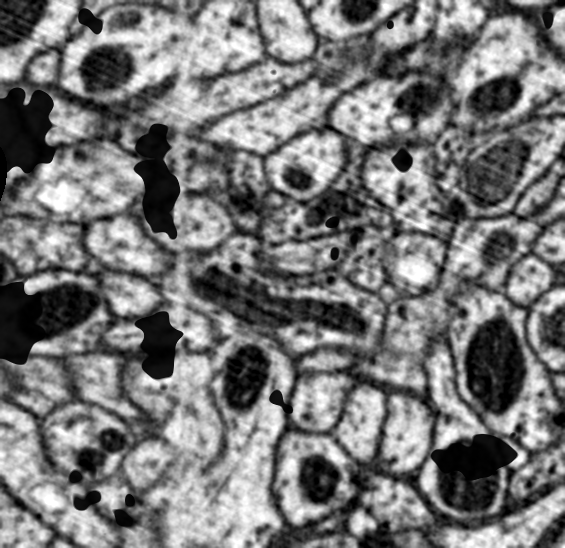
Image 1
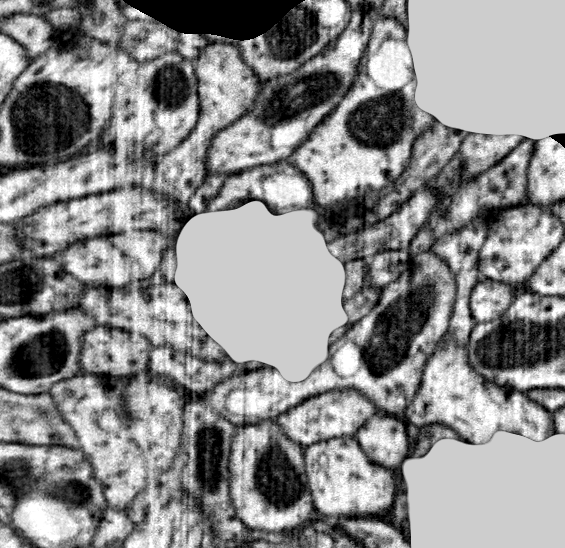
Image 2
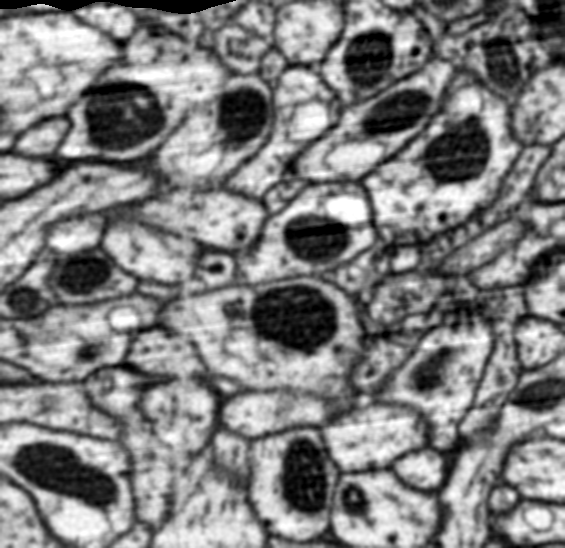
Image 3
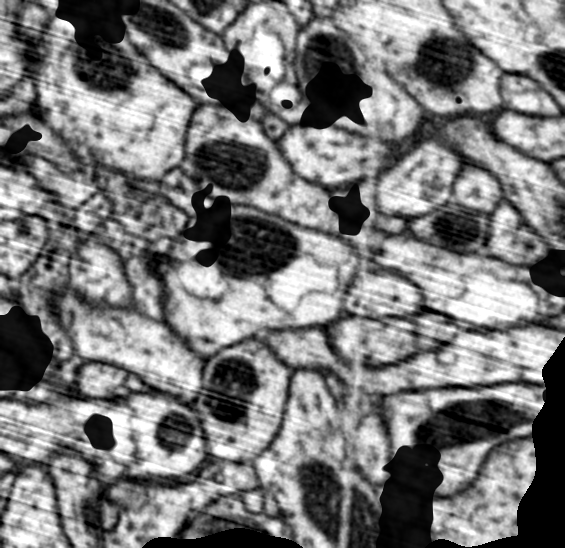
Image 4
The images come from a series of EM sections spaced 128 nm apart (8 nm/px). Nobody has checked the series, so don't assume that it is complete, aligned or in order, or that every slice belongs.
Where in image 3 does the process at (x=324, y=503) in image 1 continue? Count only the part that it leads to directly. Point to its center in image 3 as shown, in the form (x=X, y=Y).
(x=292, y=484)

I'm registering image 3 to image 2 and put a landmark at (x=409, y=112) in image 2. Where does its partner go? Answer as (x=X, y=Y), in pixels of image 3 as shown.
(x=478, y=147)

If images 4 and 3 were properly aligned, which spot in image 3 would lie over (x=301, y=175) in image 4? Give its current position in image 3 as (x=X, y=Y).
(x=255, y=242)

